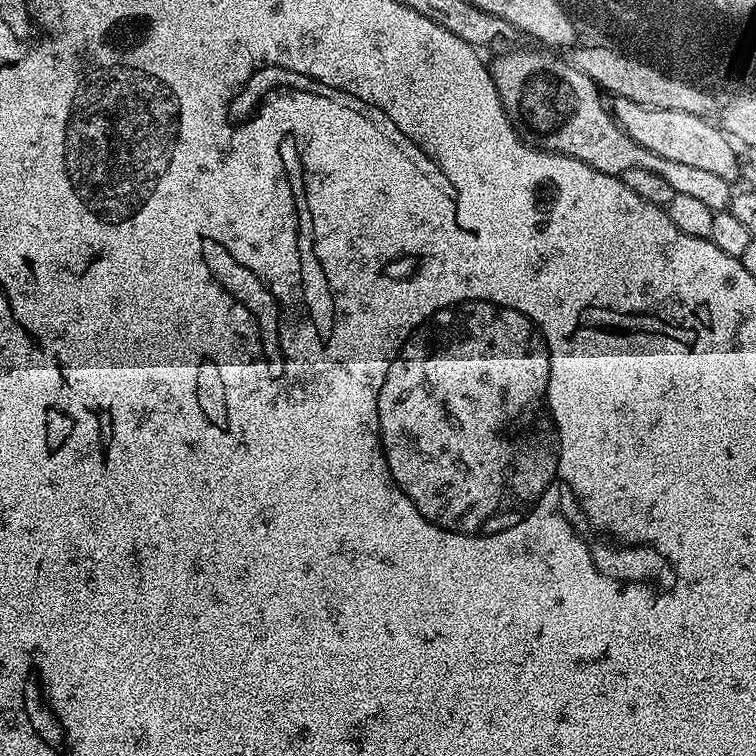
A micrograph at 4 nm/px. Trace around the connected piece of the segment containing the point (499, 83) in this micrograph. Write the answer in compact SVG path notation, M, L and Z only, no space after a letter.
M517 46L497 55L500 57L494 62L491 61L490 71L506 114L521 133L527 136L528 132L527 139L535 147L545 152L557 152L563 156L581 160L586 162L586 166L611 176L620 177L626 170L635 168L654 170L654 174L666 178L666 182L670 182L670 186L674 186L674 190L678 194L690 194L694 198L698 198L706 206L710 206L712 212L725 211L731 205L734 188L729 181L718 178L718 174L709 174L707 170L697 170L694 166L682 166L678 162L670 162L670 158L662 158L658 154L638 146L618 127L615 119L606 111L606 100L602 95L602 89L593 80L586 78L586 74L582 74L582 70L574 70L574 66L570 66L567 59L555 51L545 50L540 46L524 47Z

